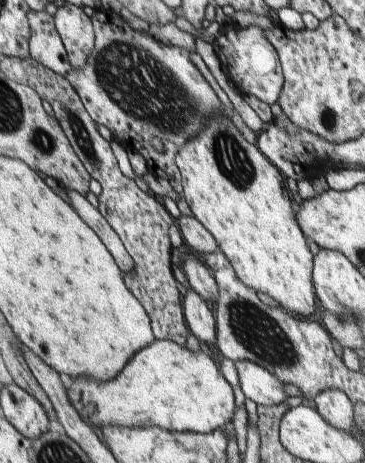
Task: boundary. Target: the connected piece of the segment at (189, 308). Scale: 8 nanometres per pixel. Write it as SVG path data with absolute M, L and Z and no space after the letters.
M186 289L184 315L187 316L188 327L198 342L212 344L214 347L217 339L214 311L212 306L204 302L193 289Z

